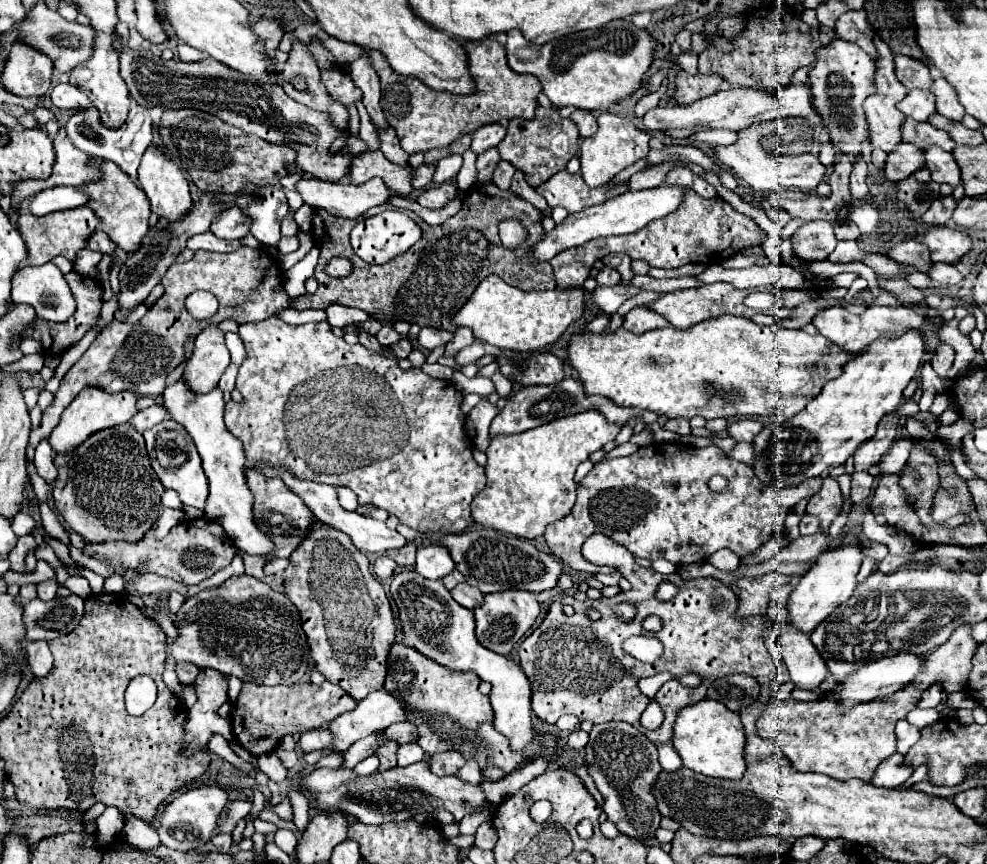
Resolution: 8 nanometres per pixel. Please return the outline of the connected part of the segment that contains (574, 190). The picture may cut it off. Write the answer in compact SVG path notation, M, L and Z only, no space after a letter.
M561 171L553 175L547 183L541 183L537 191L547 199L549 207L563 207L571 214L591 205L599 205L607 197L625 193L627 185L617 185L617 187L603 185L597 189L589 189L587 183L583 183L581 175L571 175L567 171Z

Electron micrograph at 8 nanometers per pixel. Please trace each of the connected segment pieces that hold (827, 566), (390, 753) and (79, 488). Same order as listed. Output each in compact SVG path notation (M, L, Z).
M847 535L845 543L845 547L831 549L819 555L819 561L809 569L809 573L801 577L801 581L789 595L789 601L785 605L785 619L803 633L813 633L813 629L835 611L835 607L839 607L853 595L853 589L857 585L855 575L859 573L863 551L859 549L857 537L853 535Z
M383 741L383 743L381 743L381 747L379 747L379 751L377 751L377 757L379 757L379 761L381 761L379 771L387 771L387 769L391 769L391 767L397 765L397 761L395 761L397 747L399 747L399 745L397 745L397 743L391 743L391 741Z
M129 423L91 435L71 455L55 455L55 467L59 469L59 477L53 483L55 507L87 543L135 543L155 525L165 489L151 467L143 435Z

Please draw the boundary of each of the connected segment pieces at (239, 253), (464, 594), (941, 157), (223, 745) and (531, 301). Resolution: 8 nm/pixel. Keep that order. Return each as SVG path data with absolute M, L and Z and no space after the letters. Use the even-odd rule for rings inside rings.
M239 247L233 253L209 253L197 251L191 261L179 265L173 263L161 279L165 288L163 297L147 311L147 315L139 323L121 323L113 319L109 327L105 327L99 337L91 343L91 347L83 353L83 357L67 371L61 379L61 387L55 393L51 407L43 411L41 425L31 431L29 445L35 449L39 441L47 439L51 431L57 427L61 413L65 407L85 389L85 387L99 387L107 393L131 391L137 395L157 397L165 391L167 375L181 365L185 355L185 343L195 339L203 329L211 325L219 325L225 319L233 319L239 325L249 321L263 321L275 315L281 309L289 309L291 297L283 289L283 271L277 261L269 257L265 249L251 249ZM193 291L209 291L219 301L219 311L213 319L193 319L185 309L185 299Z
M461 583L455 589L451 589L451 597L467 609L475 609L483 603L483 593L477 587L471 587L469 583Z
M931 147L931 151L925 151L925 159L927 169L931 171L931 177L937 183L949 183L953 189L961 185L961 173L951 153L939 151L939 147Z
M214 734L210 738L208 749L210 752L223 757L245 775L249 775L251 770L253 770L252 765L238 757L230 748L229 742L227 742L220 734Z
M489 275L477 285L469 301L453 317L455 325L469 327L477 339L495 345L503 351L537 351L557 341L557 337L583 315L583 289L551 289L551 291L521 291L507 285L501 277Z

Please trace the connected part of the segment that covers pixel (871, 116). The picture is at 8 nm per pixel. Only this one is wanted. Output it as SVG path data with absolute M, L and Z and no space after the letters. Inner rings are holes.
M875 35L875 45L879 47L879 59L875 63L877 65L877 73L875 73L875 89L877 89L877 93L873 97L869 97L863 107L865 107L867 121L869 121L869 131L871 131L873 147L883 149L885 153L893 153L897 149L897 145L901 143L901 125L905 121L905 117L897 109L897 103L907 95L907 89L897 81L895 67L893 67L893 53L883 43L883 39L879 39L879 35Z

